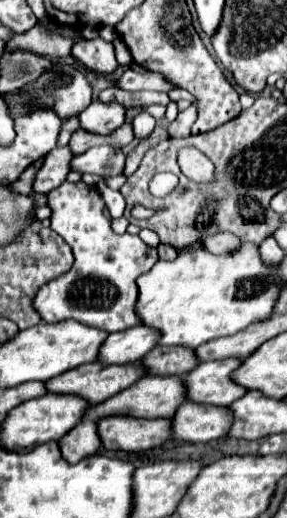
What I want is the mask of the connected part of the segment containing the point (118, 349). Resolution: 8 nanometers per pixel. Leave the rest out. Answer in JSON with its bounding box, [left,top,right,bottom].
[98,325,158,365]

